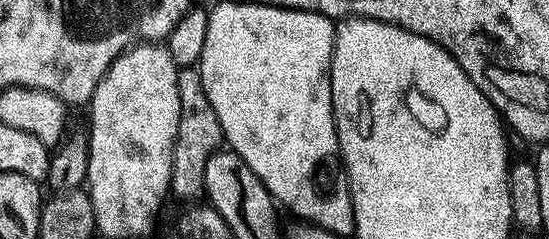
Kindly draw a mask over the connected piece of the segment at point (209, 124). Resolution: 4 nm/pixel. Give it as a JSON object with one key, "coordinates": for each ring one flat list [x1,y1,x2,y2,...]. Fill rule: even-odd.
{"coordinates":[[198,67,180,68,177,78,177,94,181,98,181,122,177,126,177,138,173,150,173,170,171,171,170,191,179,196,195,196,204,191,203,179,205,178,205,166,214,152,220,151,224,143,221,122,217,122,217,114,213,106,209,106,209,98,203,89,203,83,199,77]]}

